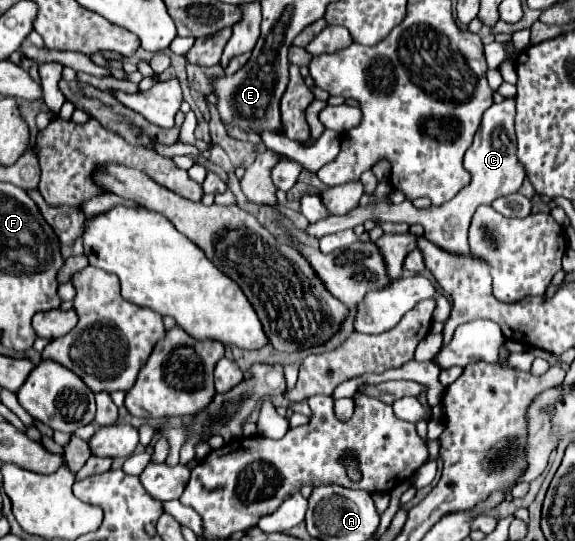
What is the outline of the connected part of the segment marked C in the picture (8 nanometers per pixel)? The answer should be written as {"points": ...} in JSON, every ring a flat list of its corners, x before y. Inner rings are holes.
{"points":[[506,98,500,104,492,104,480,124,480,130,468,148,464,156,464,168,472,174,472,182,462,188,452,200,444,202,442,206,430,206,426,210,418,210,412,206,412,202,402,202,402,204,388,204,388,194,392,192,392,184,388,178,380,180,374,198,374,206,358,206,346,216,330,216,324,218,318,224,310,224,306,228,308,234,322,238,324,234,332,234,338,230,352,230,358,224,364,224,366,220,372,220,376,224,382,222,406,222,406,224,422,224,424,226,424,236,430,238,436,246,442,246,442,250,450,250,452,254,468,254,468,226,472,220,474,210,480,204,492,204,500,196,508,196,512,192,518,192,518,188,524,182,524,170,516,158,516,134,514,134,514,116,516,116,516,100]]}

